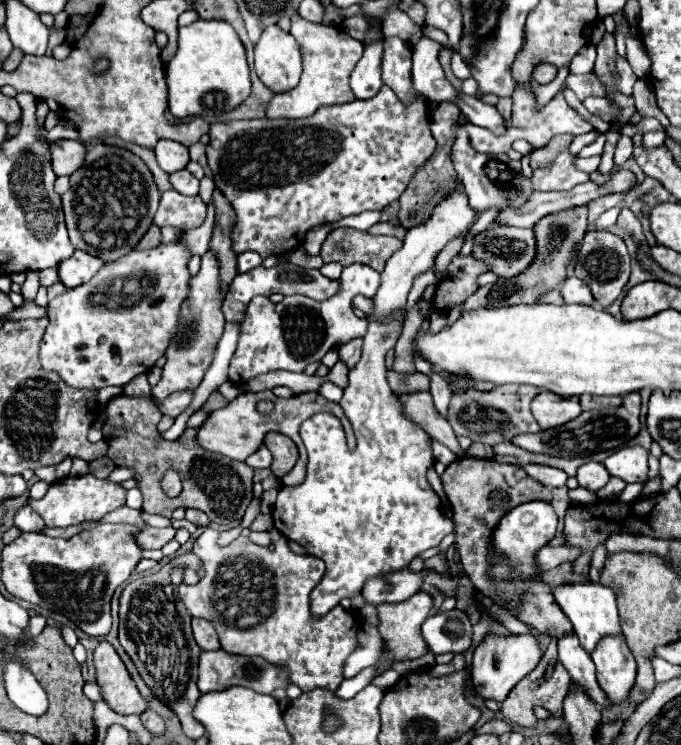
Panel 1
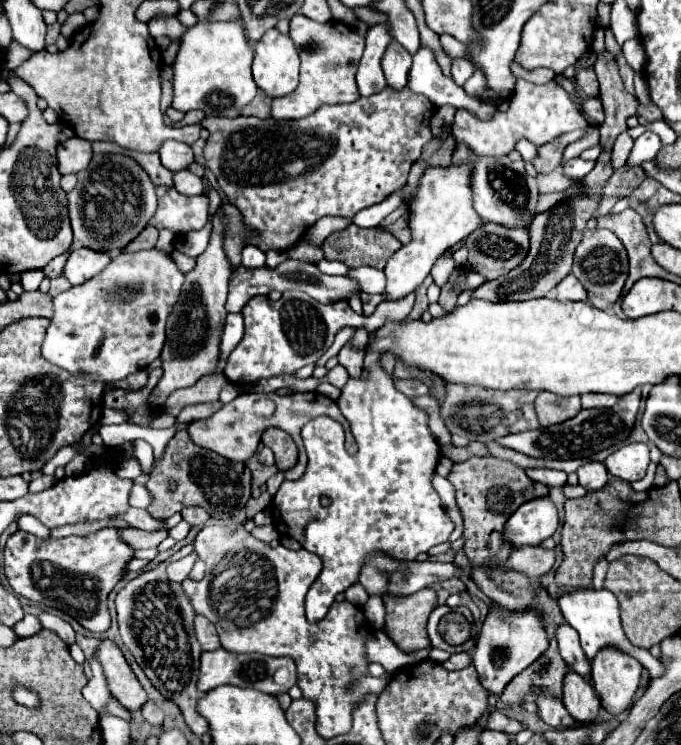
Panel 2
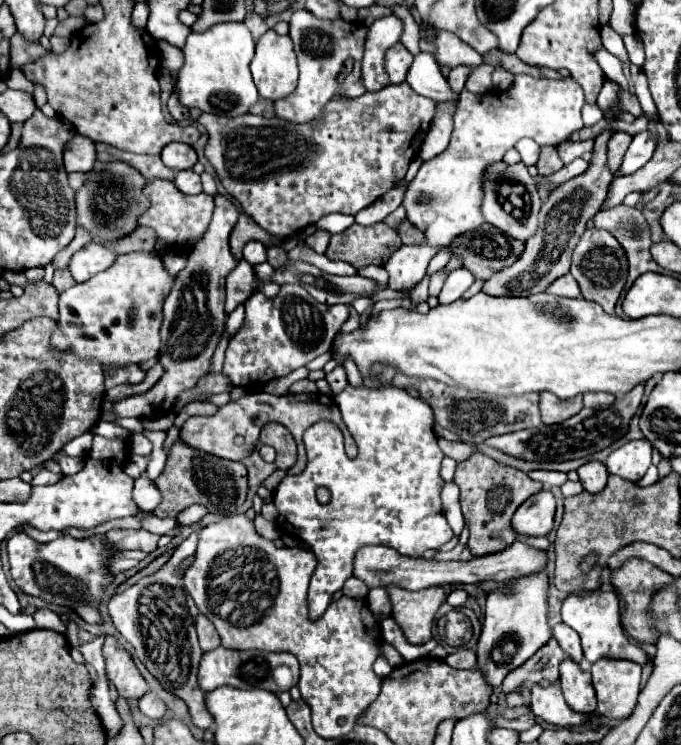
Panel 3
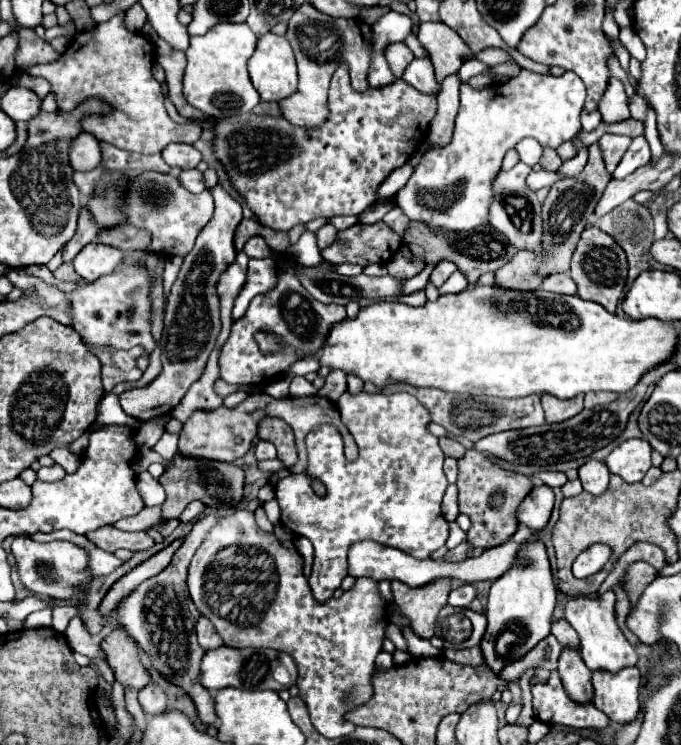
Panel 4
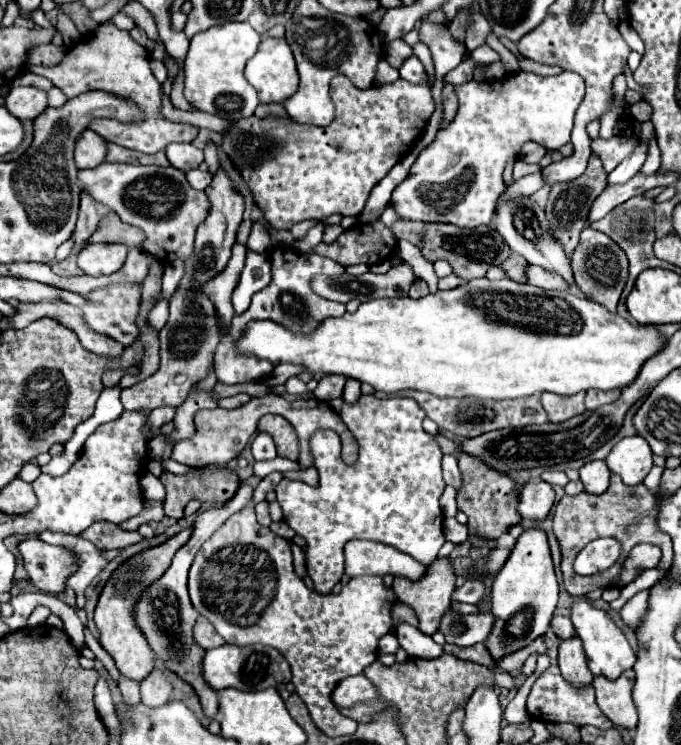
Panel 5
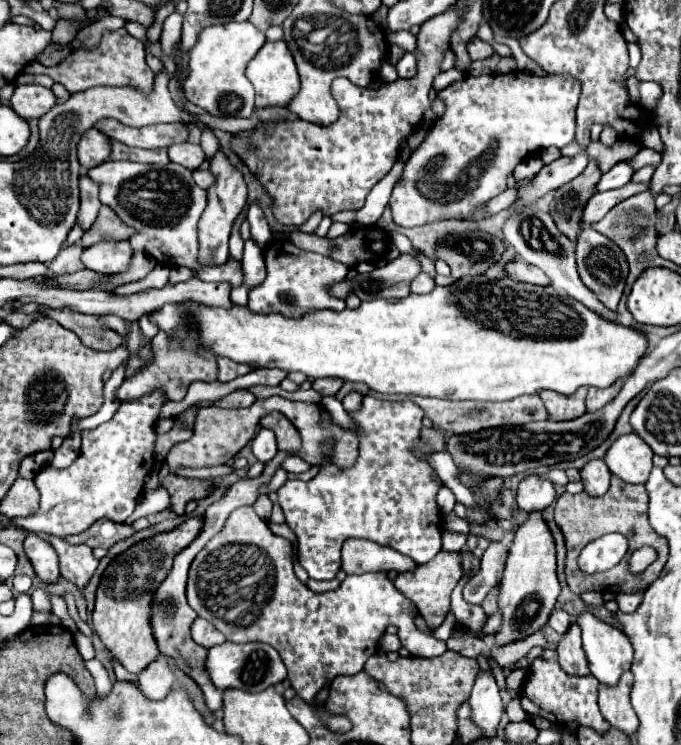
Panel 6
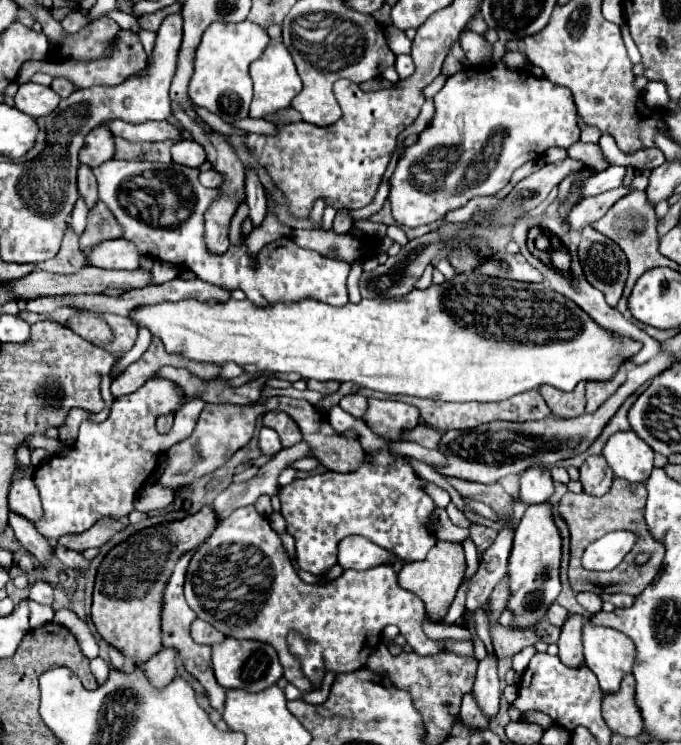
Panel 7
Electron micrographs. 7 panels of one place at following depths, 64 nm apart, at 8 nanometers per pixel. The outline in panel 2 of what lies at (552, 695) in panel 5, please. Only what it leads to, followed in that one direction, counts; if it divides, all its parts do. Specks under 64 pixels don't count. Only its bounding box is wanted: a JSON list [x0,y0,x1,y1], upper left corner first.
[534,694,576,728]

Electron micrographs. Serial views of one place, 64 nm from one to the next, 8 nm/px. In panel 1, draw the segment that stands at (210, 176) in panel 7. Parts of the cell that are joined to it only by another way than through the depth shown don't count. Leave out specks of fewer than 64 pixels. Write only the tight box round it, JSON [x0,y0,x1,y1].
[170,170,200,196]

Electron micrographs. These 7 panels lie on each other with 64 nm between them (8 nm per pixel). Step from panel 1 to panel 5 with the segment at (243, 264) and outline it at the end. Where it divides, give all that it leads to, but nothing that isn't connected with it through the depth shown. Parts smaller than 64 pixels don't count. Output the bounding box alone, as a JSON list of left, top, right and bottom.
[246,222,272,254]

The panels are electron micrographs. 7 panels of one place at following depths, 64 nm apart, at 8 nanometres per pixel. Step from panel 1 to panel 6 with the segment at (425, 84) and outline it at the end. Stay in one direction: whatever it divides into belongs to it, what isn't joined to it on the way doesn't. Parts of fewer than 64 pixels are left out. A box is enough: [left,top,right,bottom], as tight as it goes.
[396,54,416,78]

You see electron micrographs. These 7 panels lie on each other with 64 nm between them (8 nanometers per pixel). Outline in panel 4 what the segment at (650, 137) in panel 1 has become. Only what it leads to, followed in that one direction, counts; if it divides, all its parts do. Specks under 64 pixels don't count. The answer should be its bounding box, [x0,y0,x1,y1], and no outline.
[612,136,650,178]

